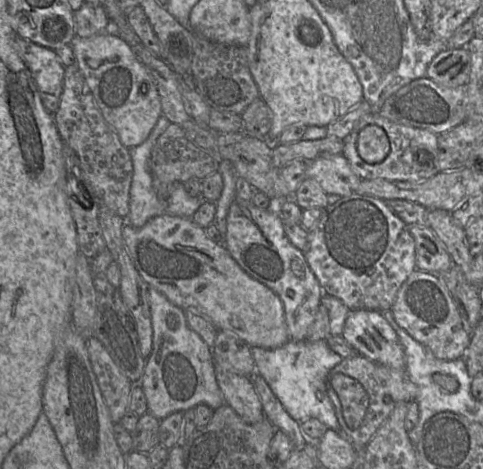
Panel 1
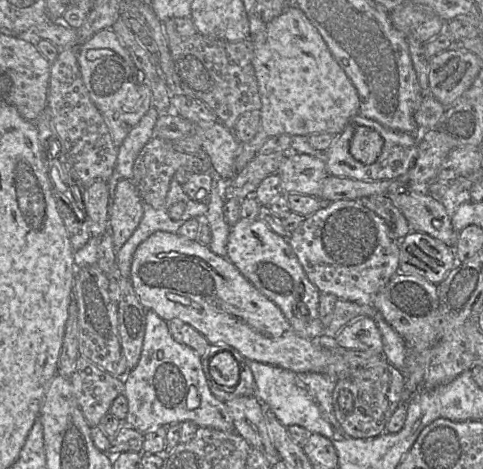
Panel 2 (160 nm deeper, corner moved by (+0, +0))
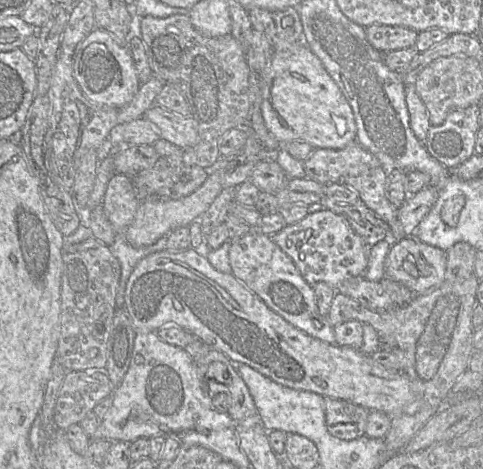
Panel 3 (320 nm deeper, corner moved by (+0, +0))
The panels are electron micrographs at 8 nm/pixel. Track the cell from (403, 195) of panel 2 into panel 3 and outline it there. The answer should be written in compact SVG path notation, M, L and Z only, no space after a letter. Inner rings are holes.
M358 165L348 171L348 174L343 178L342 182L357 191L365 205L389 225L391 233L394 236L394 242L397 242L399 239L407 236L398 219L399 208L391 204L385 195L387 175L388 171L382 166L370 168L368 165Z

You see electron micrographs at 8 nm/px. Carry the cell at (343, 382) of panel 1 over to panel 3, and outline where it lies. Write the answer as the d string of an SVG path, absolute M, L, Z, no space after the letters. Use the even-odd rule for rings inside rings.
M325 398L325 421L328 432L342 440L352 440L365 435L370 410L351 402Z

